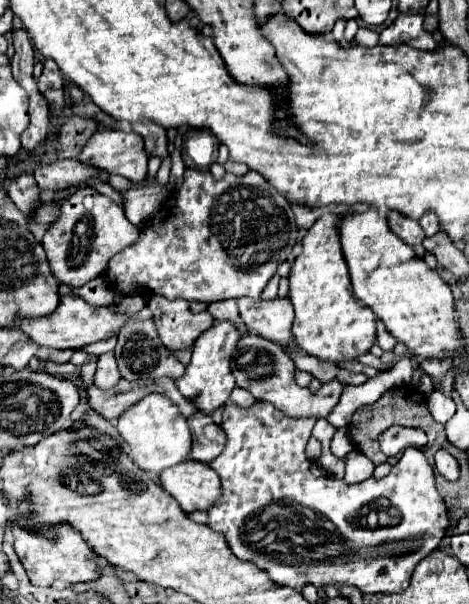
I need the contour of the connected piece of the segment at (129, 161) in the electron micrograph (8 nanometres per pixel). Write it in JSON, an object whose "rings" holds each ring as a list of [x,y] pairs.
{"rings":[[[97,130],[81,150],[79,160],[109,174],[119,174],[133,184],[141,184],[147,176],[143,138],[135,132]]]}

